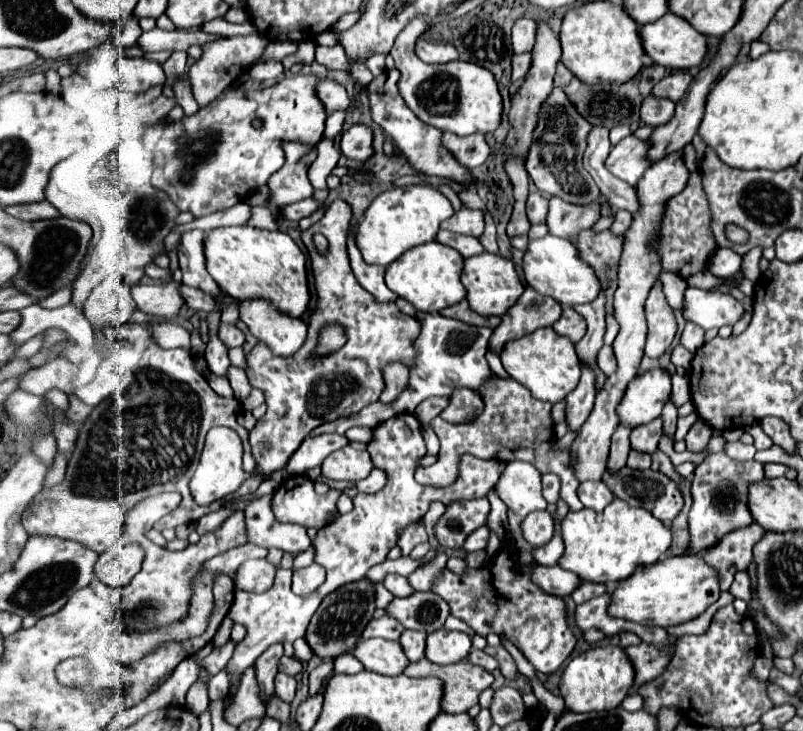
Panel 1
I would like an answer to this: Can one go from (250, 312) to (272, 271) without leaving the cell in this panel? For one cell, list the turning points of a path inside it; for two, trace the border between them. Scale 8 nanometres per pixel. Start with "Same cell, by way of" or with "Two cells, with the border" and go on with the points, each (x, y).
Two cells, with the border (242, 302), (264, 299), (264, 302), (271, 303), (274, 310), (277, 310), (280, 314), (290, 318), (302, 319)

